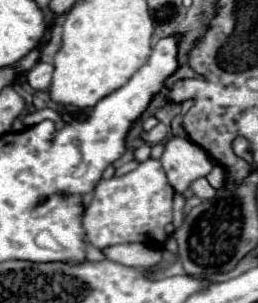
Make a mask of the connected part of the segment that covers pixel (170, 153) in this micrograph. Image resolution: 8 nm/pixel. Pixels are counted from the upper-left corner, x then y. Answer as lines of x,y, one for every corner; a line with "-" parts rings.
170,138
164,146
164,154
160,158
162,168
176,192
184,194
188,186
202,176
208,176
212,170
212,162
206,152
192,144
188,138

